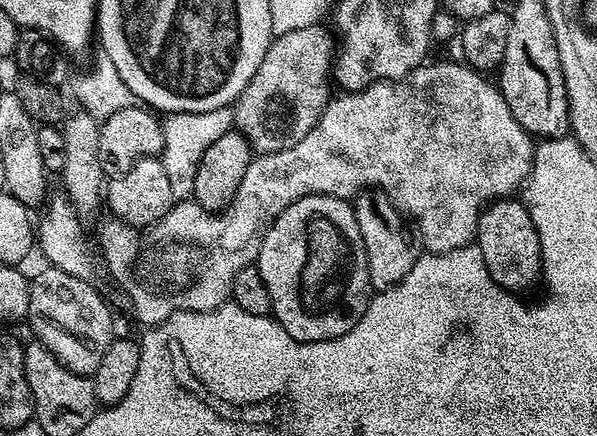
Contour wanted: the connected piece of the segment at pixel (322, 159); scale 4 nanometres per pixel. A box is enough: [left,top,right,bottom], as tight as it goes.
[101,62,534,326]

